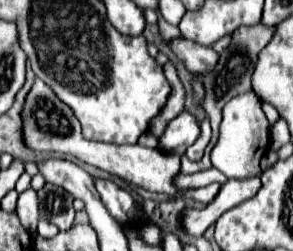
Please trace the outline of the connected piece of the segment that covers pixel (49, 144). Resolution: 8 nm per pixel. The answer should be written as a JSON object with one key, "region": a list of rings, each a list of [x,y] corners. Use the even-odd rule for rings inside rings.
{"region":[[[38,78],[26,98],[22,118],[24,118],[24,142],[32,150],[60,152],[66,156],[74,156],[82,162],[88,162],[88,164],[98,166],[110,174],[116,174],[134,186],[140,186],[144,190],[156,192],[156,194],[166,194],[166,196],[178,200],[178,194],[174,194],[174,174],[180,174],[180,156],[164,154],[160,150],[144,148],[138,144],[114,146],[114,144],[86,140],[80,134],[80,122],[76,120],[70,106],[66,106],[62,100],[58,100],[58,96]]]}

